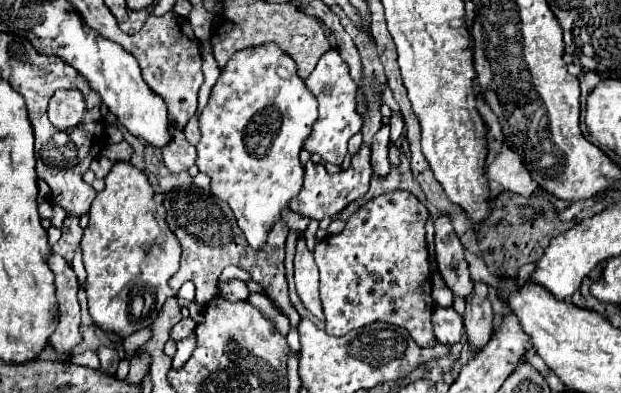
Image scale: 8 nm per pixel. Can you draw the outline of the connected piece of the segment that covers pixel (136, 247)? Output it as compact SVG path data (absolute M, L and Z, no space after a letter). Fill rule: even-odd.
M115 162L115 164L113 164L113 168L111 168L111 172L105 176L105 190L103 190L103 192L99 192L99 194L95 196L95 200L93 200L93 204L91 204L91 210L89 210L89 224L87 224L87 228L83 230L81 250L83 250L83 264L85 264L85 270L87 270L87 298L89 298L89 314L91 314L93 322L95 322L99 328L107 330L107 332L115 332L117 336L127 338L127 336L129 336L129 334L133 334L135 330L147 328L147 326L157 318L157 314L159 314L159 310L161 310L163 302L165 302L169 296L175 296L175 292L167 286L167 282L169 282L169 278L179 270L179 256L181 256L179 242L175 240L173 232L167 228L167 222L161 218L161 214L157 212L157 208L155 208L155 204L153 204L153 186L149 184L147 174L145 174L145 172L141 172L139 168L135 168L135 166L133 166L133 164L129 164L129 162ZM137 296L141 296L141 298L143 298L143 310L141 310L141 312L135 312L135 310L133 310L133 306L131 306L131 304L133 304L133 300L135 300Z

